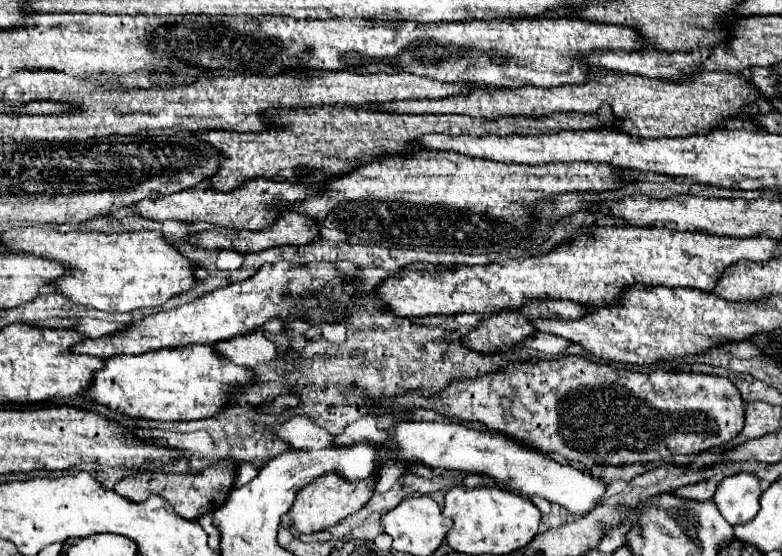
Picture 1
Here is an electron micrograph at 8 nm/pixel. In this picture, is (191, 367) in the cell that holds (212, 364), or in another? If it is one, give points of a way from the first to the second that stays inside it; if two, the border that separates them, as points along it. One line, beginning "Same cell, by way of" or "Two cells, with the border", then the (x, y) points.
Same cell, by way of (202, 363)

